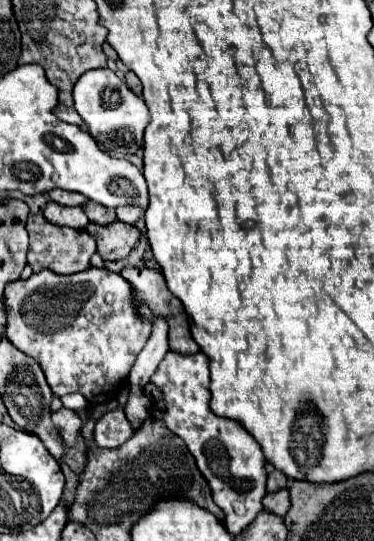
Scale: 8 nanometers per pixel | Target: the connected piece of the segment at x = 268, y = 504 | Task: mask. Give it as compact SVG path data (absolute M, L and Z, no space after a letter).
M281 490L281 492L273 492L273 494L267 494L263 498L263 510L267 512L273 512L277 516L285 516L289 508L289 496L287 496L287 490Z

